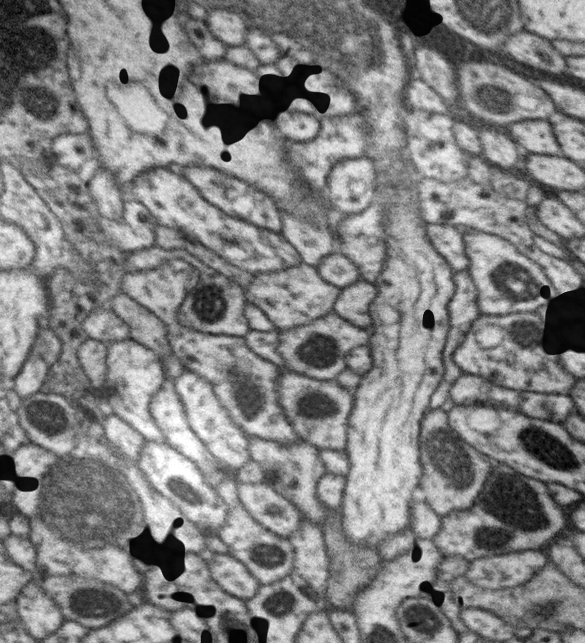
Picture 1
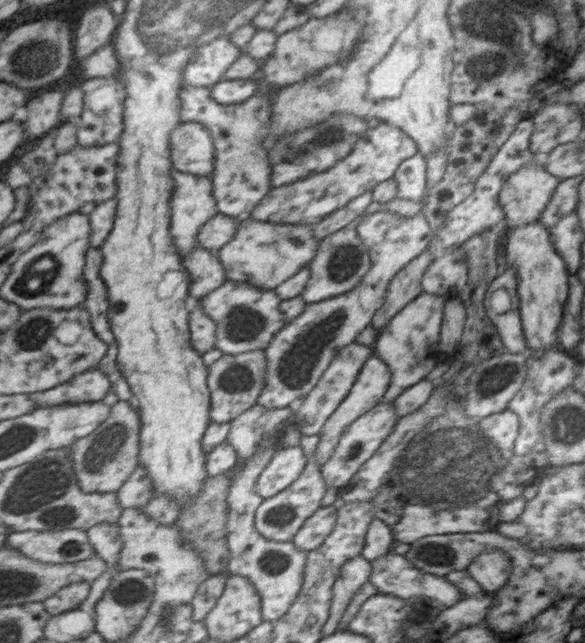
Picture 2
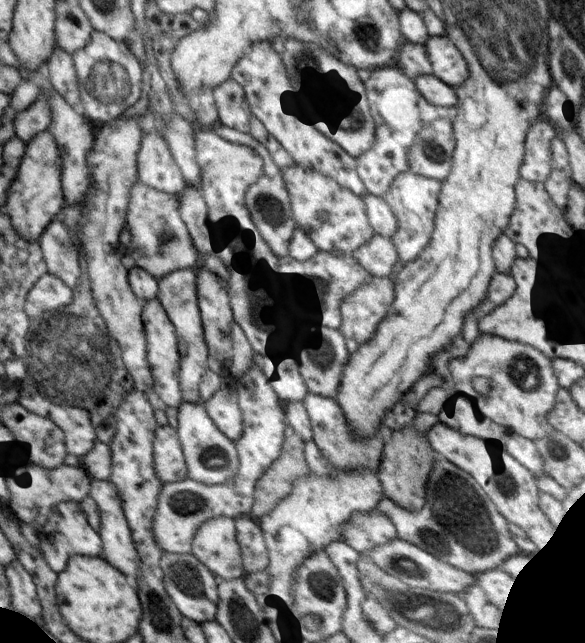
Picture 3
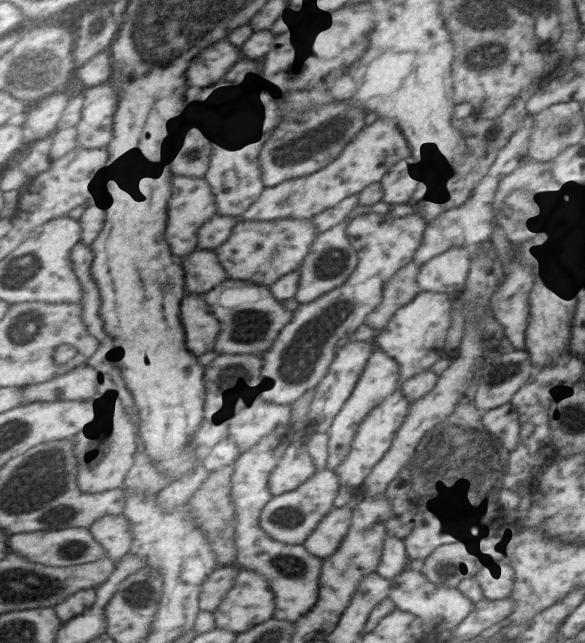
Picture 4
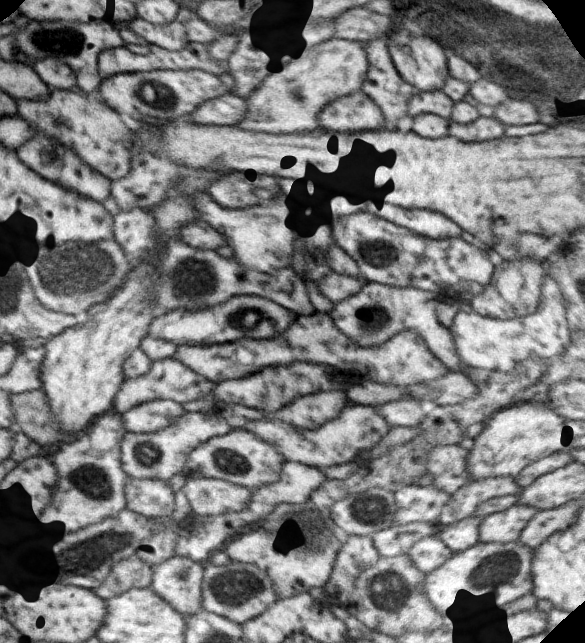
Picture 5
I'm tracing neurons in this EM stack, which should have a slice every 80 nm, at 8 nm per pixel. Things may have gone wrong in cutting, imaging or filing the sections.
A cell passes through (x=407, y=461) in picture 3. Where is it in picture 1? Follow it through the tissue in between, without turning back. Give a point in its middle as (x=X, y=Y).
(x=453, y=474)

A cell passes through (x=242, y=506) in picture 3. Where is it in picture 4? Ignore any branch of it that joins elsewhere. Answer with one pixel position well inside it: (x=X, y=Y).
(x=293, y=575)

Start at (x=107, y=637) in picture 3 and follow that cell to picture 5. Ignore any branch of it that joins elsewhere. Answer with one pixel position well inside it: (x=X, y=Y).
(x=64, y=613)

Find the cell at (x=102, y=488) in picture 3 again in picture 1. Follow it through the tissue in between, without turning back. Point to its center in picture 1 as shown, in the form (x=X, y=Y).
(x=190, y=626)

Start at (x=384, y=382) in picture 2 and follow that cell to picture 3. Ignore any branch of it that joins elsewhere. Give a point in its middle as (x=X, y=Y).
(x=178, y=292)

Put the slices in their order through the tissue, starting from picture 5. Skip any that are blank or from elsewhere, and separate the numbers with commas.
5, 1, 2, 4, 3

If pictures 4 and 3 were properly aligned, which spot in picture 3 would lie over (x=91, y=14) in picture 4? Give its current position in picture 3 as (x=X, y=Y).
(x=579, y=59)

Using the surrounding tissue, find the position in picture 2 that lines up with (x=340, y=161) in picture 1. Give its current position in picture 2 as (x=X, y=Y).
(x=197, y=125)

